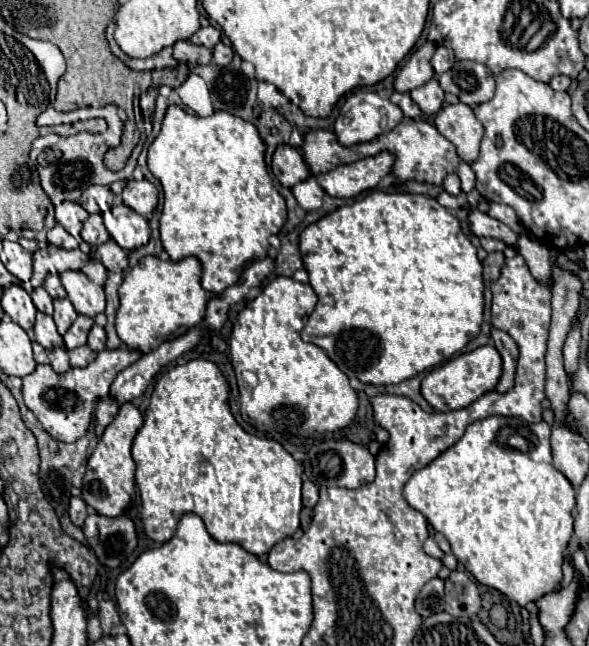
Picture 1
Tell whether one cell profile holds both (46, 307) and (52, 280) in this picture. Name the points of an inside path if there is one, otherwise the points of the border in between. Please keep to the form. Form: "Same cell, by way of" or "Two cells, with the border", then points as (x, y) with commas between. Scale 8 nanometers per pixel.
Two cells, with the border (43, 286), (49, 292), (49, 295), (52, 296), (54, 300)

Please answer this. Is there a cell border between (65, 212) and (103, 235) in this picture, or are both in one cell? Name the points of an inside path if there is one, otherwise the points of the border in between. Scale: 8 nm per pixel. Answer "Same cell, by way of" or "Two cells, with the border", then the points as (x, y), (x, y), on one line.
Two cells, with the border (82, 240), (80, 234), (83, 228), (83, 223), (85, 223), (85, 221), (89, 218), (90, 214)

